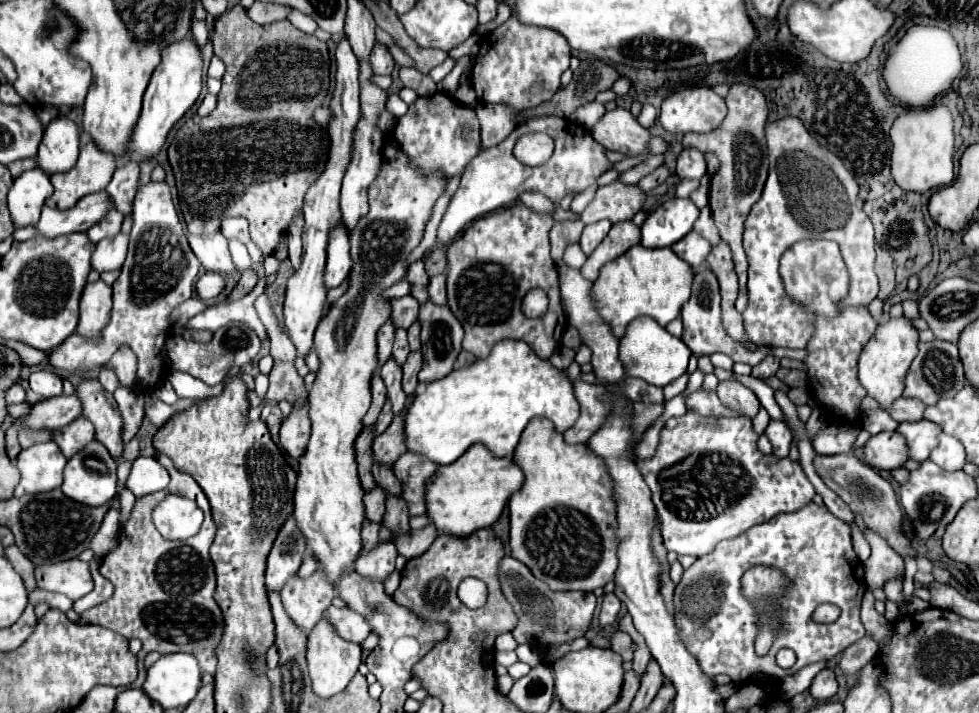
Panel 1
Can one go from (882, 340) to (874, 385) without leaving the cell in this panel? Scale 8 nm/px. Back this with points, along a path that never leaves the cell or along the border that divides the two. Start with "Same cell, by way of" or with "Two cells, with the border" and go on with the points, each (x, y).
Same cell, by way of (880, 363)

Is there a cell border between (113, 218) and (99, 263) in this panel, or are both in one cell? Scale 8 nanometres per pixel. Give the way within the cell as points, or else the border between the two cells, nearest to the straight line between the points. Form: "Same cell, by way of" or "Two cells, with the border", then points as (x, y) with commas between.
Two cells, with the border (96, 244), (99, 243), (99, 241), (102, 241), (103, 239), (115, 237), (115, 235), (118, 235), (121, 232)

